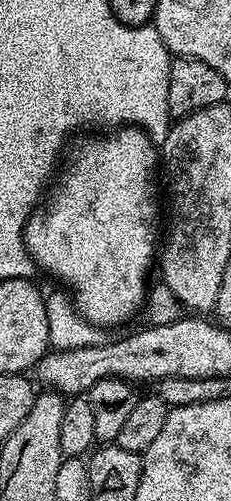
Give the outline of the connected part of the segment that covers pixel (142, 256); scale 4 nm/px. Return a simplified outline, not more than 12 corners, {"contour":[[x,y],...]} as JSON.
{"contour":[[88,139],[24,237],[87,321],[147,304],[156,144]]}

